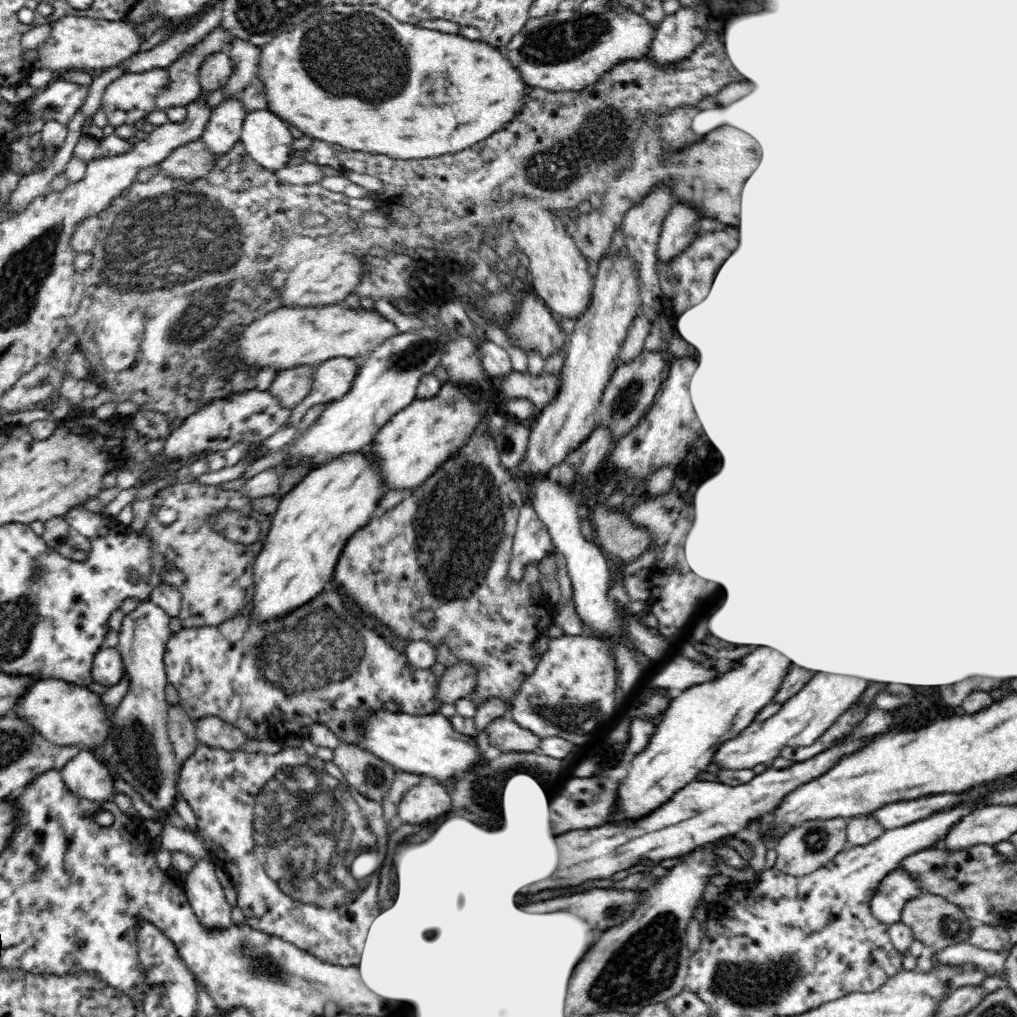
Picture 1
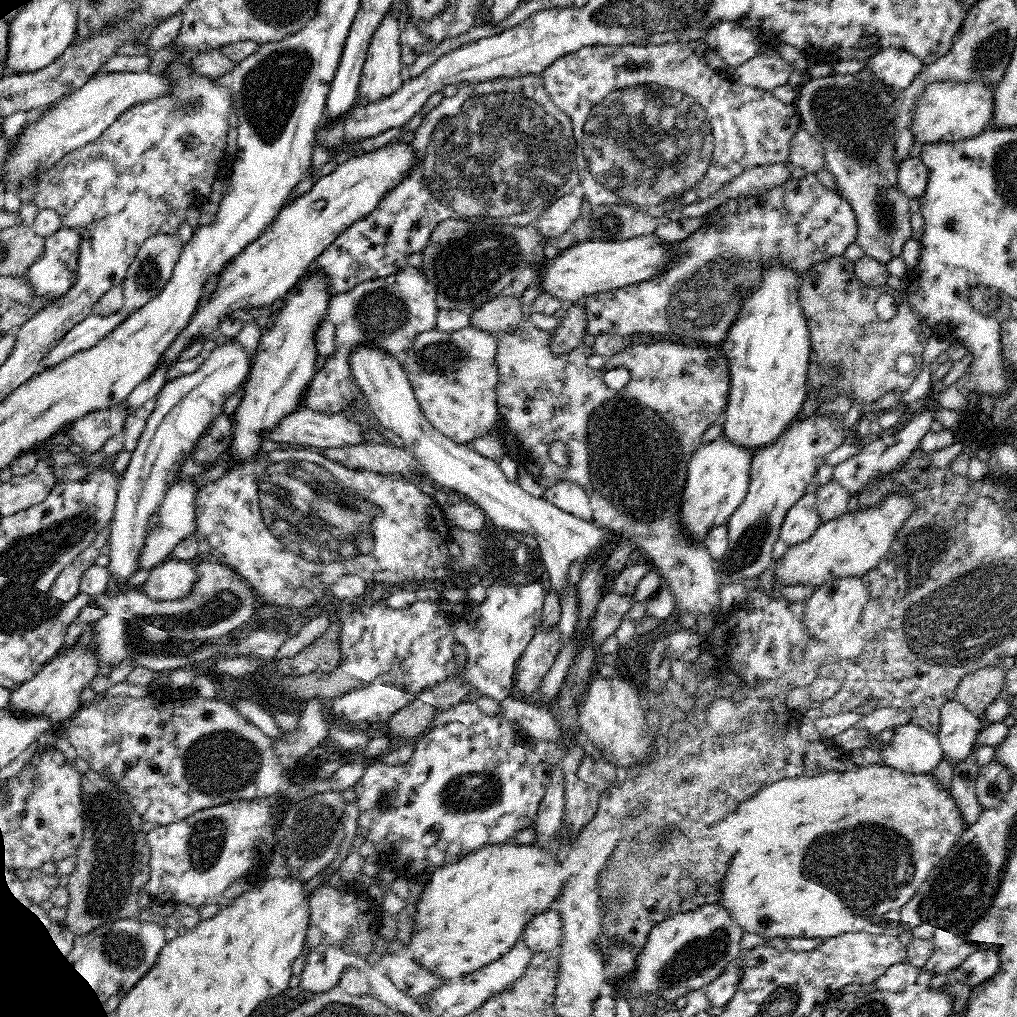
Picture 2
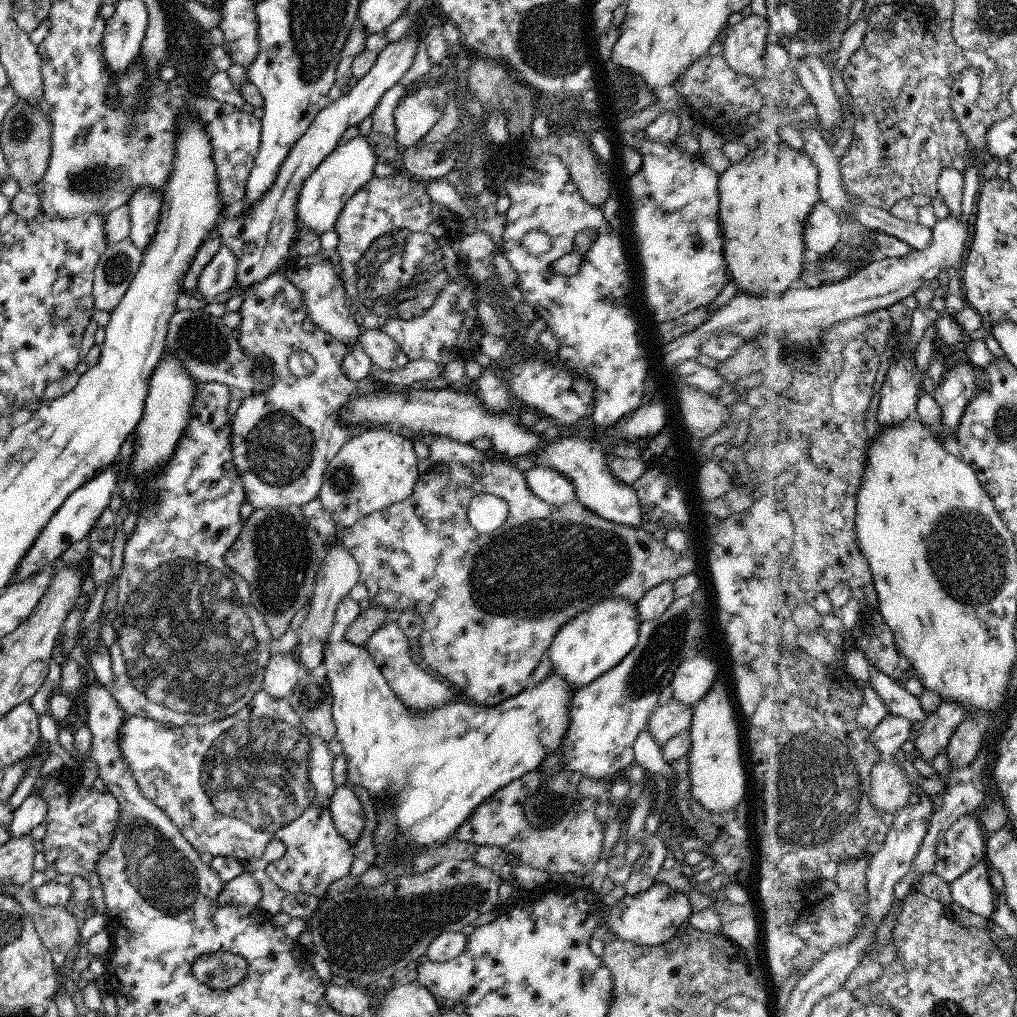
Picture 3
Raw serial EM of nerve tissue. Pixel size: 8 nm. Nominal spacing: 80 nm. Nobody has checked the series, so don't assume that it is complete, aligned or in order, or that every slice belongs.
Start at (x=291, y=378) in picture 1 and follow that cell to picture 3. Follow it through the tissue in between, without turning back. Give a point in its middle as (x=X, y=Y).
(x=670, y=718)

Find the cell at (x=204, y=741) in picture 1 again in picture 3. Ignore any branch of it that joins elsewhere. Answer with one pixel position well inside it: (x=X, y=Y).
(x=344, y=810)

